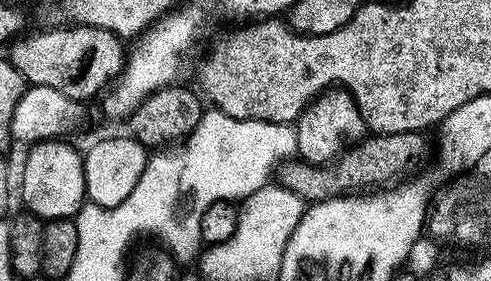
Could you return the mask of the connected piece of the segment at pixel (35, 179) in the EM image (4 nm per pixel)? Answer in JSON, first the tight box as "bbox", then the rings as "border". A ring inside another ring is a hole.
{"bbox":[20,139,86,222],"border":[[[49,139],[38,141],[31,146],[28,158],[24,161],[24,174],[20,177],[20,197],[24,200],[23,208],[43,219],[45,222],[61,219],[75,218],[81,207],[86,204],[84,187],[84,158],[80,153],[76,154],[68,145],[63,145],[63,140]]]}

